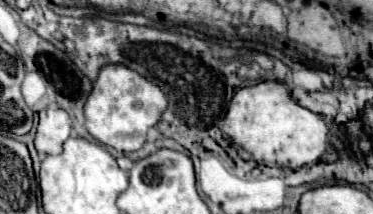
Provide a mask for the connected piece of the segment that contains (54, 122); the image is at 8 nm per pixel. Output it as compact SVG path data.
M49 107L39 113L39 125L35 135L35 149L39 155L57 155L63 149L65 139L71 133L71 117L59 109Z

